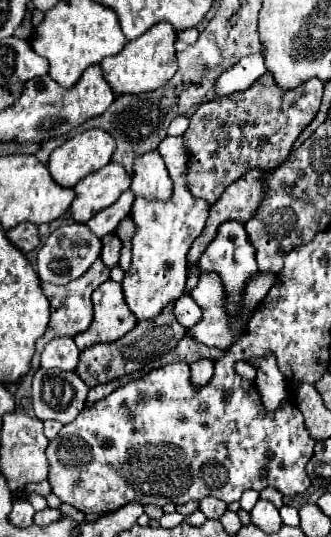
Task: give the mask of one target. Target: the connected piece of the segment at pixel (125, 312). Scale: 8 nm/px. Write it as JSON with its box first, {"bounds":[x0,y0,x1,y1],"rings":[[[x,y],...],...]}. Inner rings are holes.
{"bounds":[74,279,136,353],"rings":[[[112,279],[102,283],[92,293],[92,303],[94,303],[92,325],[84,333],[78,333],[74,337],[74,343],[80,353],[84,351],[84,347],[92,347],[98,343],[114,343],[136,325],[134,315],[126,307],[120,283]]]}

